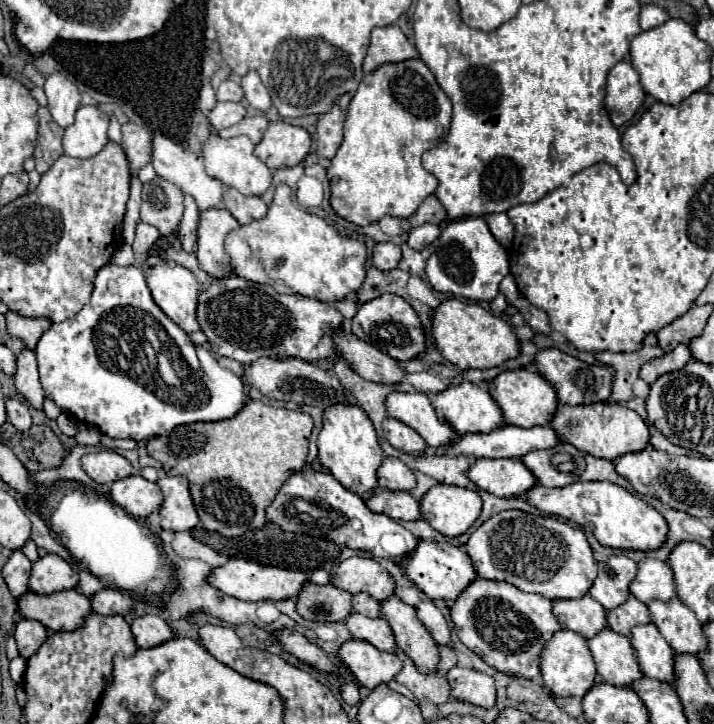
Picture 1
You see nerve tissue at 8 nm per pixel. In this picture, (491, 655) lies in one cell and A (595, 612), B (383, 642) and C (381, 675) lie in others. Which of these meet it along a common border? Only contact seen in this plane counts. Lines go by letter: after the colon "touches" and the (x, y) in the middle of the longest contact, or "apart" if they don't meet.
A: touches (555, 615)
B: apart
C: apart

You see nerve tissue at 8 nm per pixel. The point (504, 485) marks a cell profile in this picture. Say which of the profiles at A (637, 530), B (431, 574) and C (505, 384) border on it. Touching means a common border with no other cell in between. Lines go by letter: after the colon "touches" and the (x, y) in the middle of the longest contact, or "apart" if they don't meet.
A: touches (531, 488)
B: apart
C: apart

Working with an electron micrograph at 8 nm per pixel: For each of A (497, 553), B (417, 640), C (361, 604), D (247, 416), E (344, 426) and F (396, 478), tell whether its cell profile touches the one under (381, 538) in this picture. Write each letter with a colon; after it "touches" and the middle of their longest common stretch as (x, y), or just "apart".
A: apart
B: apart
C: apart
D: touches (279, 490)
E: touches (344, 486)
F: apart

